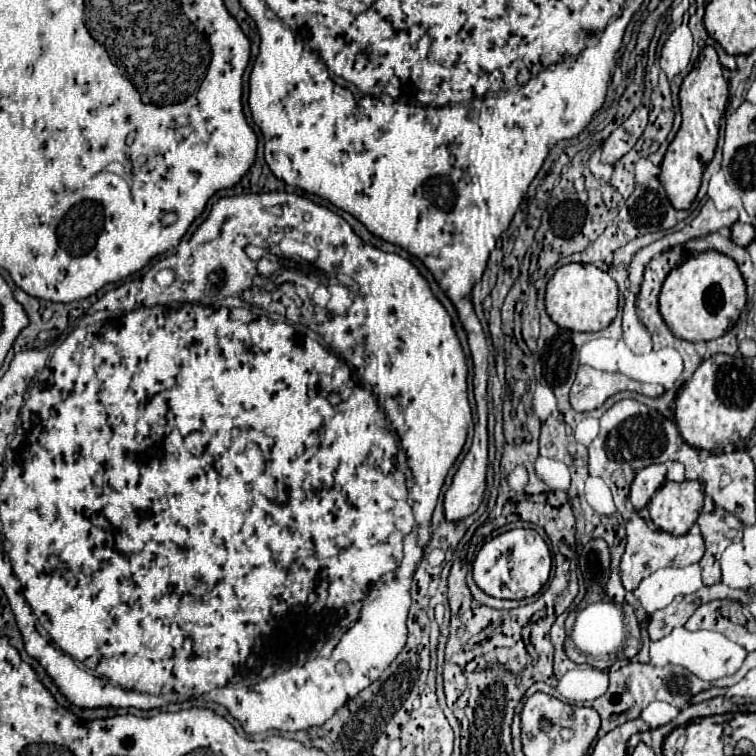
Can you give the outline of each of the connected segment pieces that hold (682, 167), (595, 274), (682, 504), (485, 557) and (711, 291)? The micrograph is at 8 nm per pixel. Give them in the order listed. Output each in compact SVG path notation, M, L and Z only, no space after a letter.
M714 47L702 49L694 69L688 73L680 87L680 111L682 111L682 127L670 143L664 161L660 165L660 183L664 185L670 203L674 209L690 209L696 193L700 189L704 167L712 161L714 149L720 135L720 121L728 107L728 81L724 79L724 69L718 61Z
M570 263L556 269L546 287L546 313L554 323L570 331L600 331L606 329L618 313L618 285L602 269L594 265Z
M666 481L652 497L648 509L652 523L666 533L686 535L696 523L704 503L700 481Z
M512 529L490 539L478 551L474 561L474 581L486 595L496 599L526 599L534 597L546 585L550 565L550 549L534 529Z
M704 251L688 257L682 265L674 267L666 277L660 293L660 313L668 329L690 343L710 341L722 337L732 325L736 325L740 313L746 307L746 285L734 259Z

